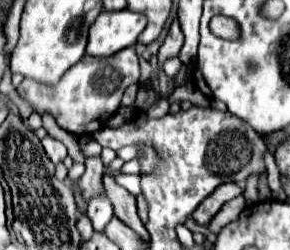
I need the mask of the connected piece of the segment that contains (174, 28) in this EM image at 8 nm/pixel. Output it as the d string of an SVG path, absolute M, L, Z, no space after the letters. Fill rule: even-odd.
M175 17L175 19L171 21L167 39L165 39L165 43L161 45L161 49L159 49L159 65L163 65L167 57L175 57L175 55L179 55L181 45L183 45L183 31L181 31L179 21L177 21L177 17Z

